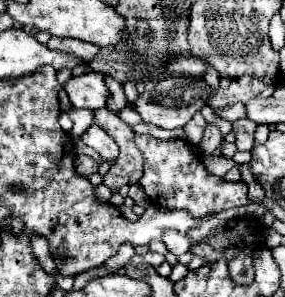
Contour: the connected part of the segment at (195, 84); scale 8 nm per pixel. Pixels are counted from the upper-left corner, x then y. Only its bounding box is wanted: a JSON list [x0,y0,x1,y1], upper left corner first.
[135,76,211,128]

